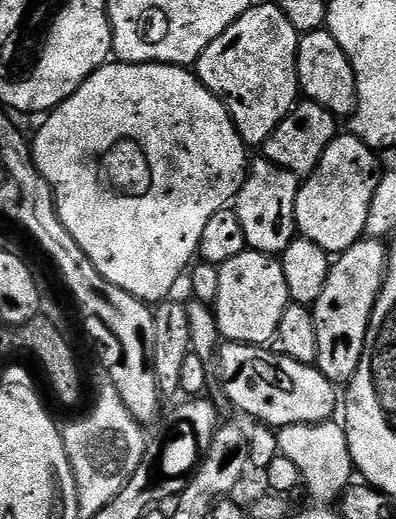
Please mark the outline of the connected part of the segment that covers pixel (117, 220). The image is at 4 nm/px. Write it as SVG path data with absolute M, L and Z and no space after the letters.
M109 62L102 65L94 74L90 74L74 95L63 100L57 108L53 108L43 117L43 120L44 125L41 128L39 125L35 129L34 139L31 141L32 157L38 170L46 178L46 182L50 182L52 193L56 195L56 209L60 215L60 221L66 226L66 230L70 230L74 242L78 242L78 246L82 246L82 250L90 258L92 265L111 284L126 290L131 296L136 296L145 302L160 302L171 297L173 295L172 287L179 282L184 267L186 267L186 272L197 255L202 230L206 230L206 222L210 222L210 218L214 218L217 210L227 208L235 201L246 179L246 169L250 164L249 149L240 137L236 125L232 123L232 113L224 105L224 101L213 94L200 81L199 76L193 74L187 67L174 64Z

